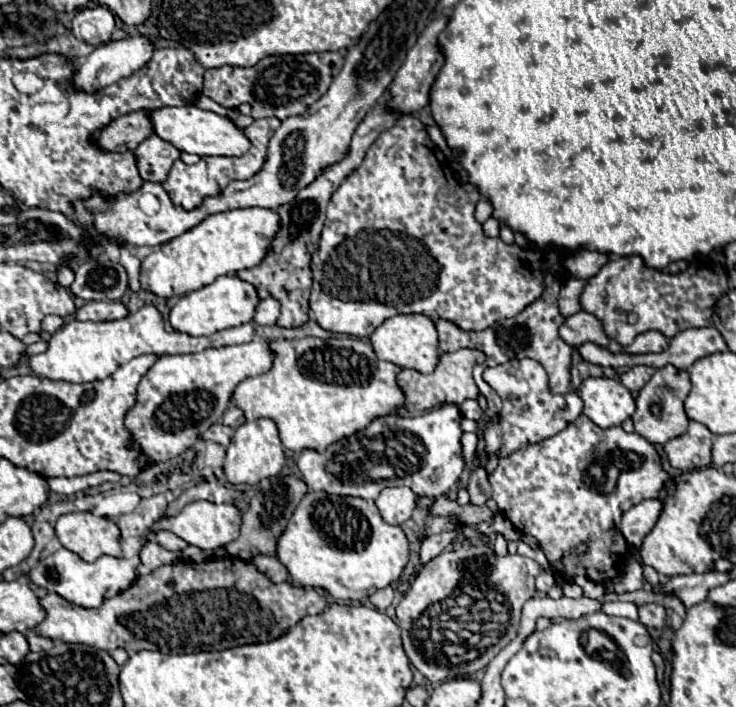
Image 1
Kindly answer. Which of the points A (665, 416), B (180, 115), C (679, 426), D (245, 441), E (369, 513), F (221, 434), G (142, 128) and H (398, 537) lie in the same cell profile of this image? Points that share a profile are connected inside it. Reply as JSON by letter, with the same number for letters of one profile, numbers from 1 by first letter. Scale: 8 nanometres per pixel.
{"A":1,"B":2,"C":1,"D":3,"E":4,"F":5,"G":6,"H":4}

